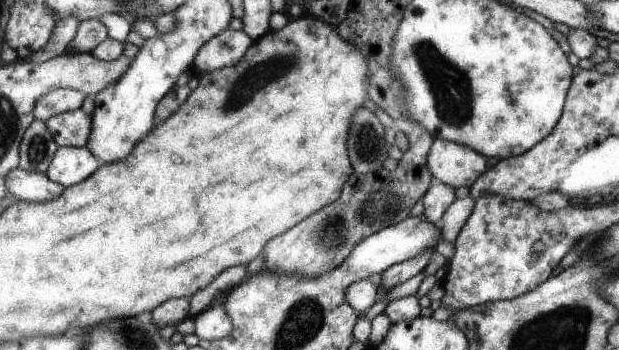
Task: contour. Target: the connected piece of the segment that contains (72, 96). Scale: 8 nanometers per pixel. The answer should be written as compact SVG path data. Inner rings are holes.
M58 87L44 93L33 108L36 119L47 121L58 113L80 109L87 97L82 91L68 87Z

